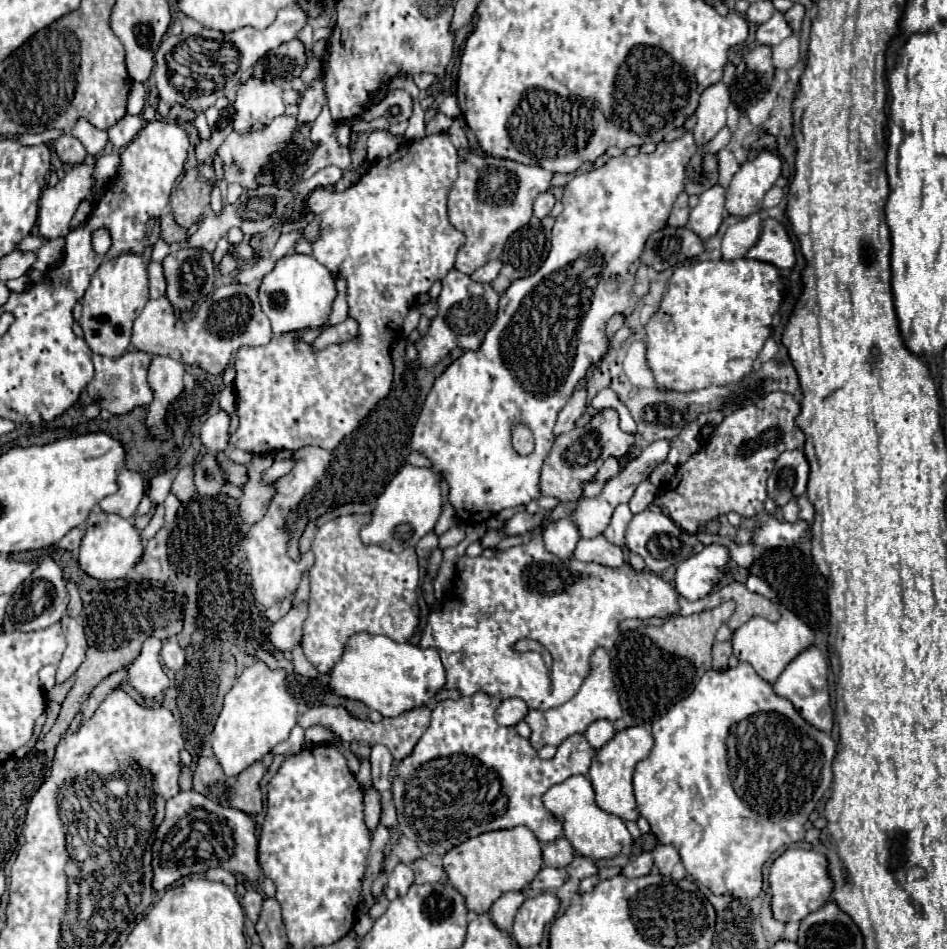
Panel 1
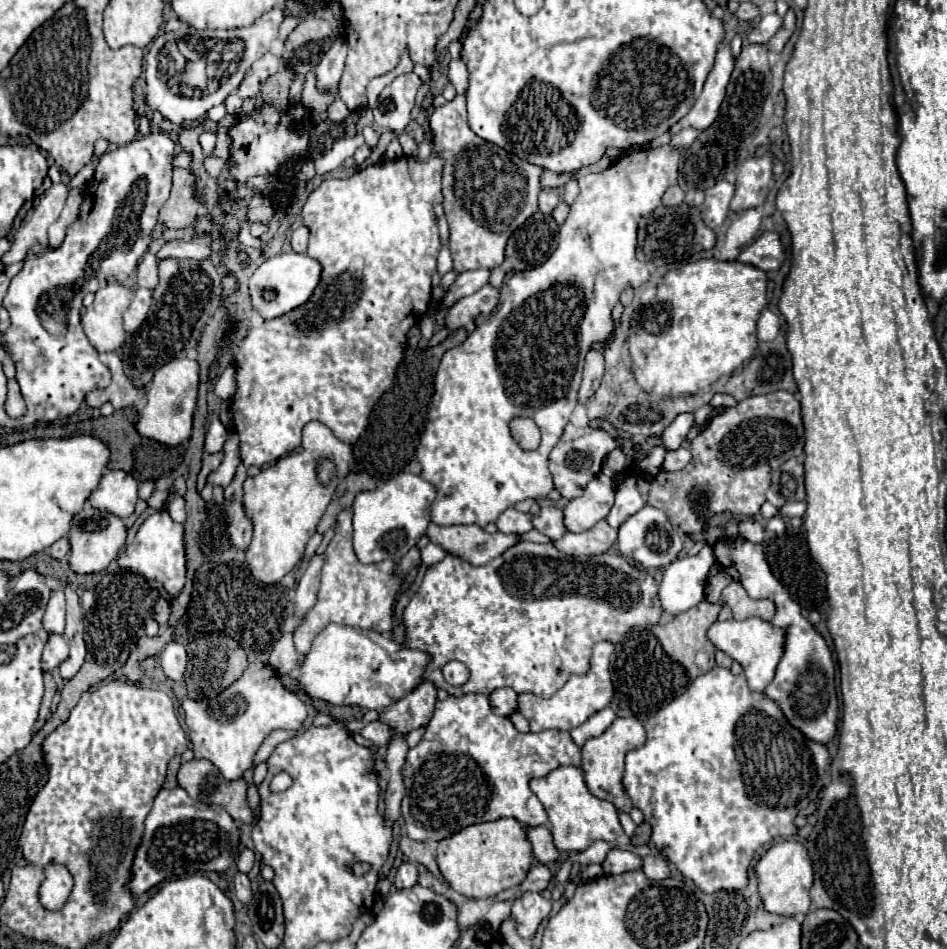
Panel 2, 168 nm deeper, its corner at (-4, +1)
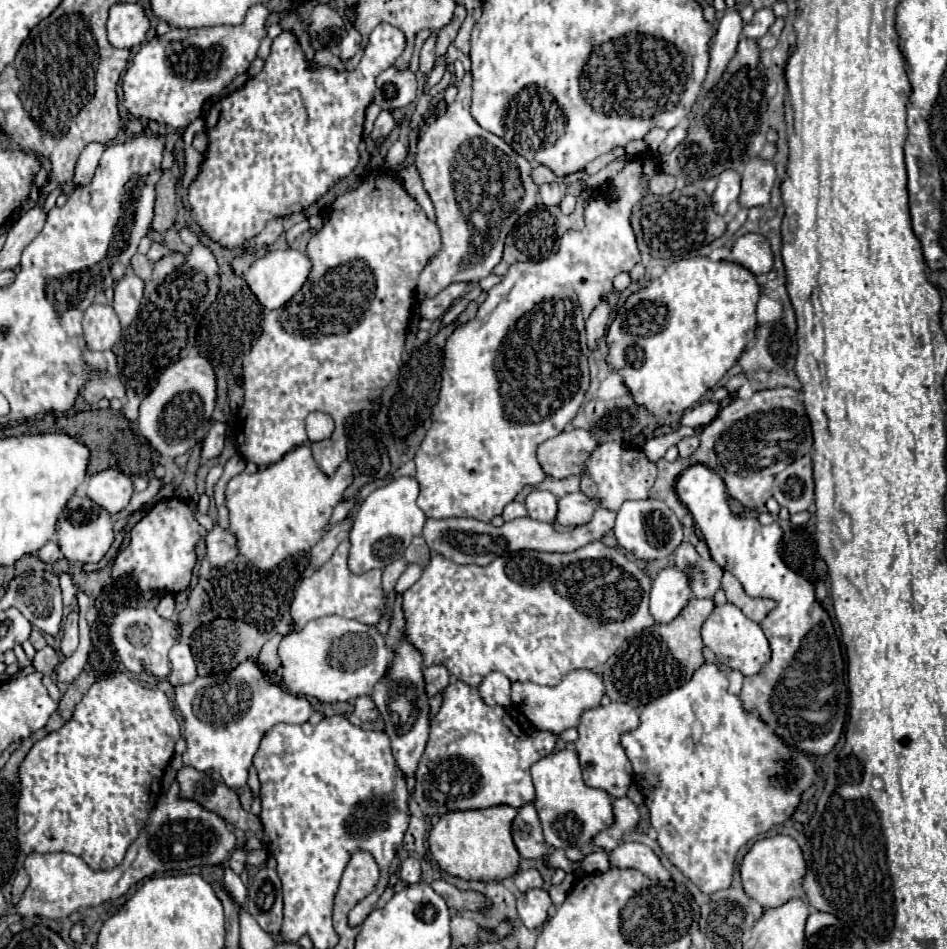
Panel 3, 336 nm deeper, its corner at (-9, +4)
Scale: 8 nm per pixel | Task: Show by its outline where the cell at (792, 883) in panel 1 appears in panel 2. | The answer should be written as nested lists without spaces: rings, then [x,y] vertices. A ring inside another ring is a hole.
[[[783,841],[783,843],[773,845],[757,861],[755,875],[757,875],[757,889],[761,895],[761,901],[769,913],[777,913],[783,917],[807,913],[811,905],[809,889],[813,885],[813,867],[811,867],[807,849],[801,843]]]

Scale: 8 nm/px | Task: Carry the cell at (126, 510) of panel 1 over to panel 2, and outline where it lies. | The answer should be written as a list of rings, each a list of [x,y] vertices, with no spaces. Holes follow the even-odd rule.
[[[105,471],[97,489],[89,495],[95,509],[109,511],[121,519],[129,517],[137,501],[137,481],[125,471]]]

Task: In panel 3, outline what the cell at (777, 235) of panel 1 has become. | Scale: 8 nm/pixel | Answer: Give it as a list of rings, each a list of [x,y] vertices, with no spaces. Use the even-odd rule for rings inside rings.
[[[744,234],[736,240],[726,260],[742,264],[744,268],[748,268],[750,272],[758,276],[758,274],[766,274],[772,270],[774,254],[772,254],[770,242],[762,234]]]

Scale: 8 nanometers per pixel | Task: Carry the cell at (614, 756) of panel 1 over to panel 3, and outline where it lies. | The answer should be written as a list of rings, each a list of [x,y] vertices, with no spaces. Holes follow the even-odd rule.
[[[610,702],[608,706],[598,706],[582,714],[582,722],[578,726],[580,738],[576,740],[576,752],[582,766],[584,784],[592,788],[600,788],[608,792],[612,798],[626,796],[630,784],[632,784],[632,764],[628,756],[624,754],[624,748],[620,744],[622,734],[636,730],[640,726],[640,716],[634,708],[622,704],[622,702]]]

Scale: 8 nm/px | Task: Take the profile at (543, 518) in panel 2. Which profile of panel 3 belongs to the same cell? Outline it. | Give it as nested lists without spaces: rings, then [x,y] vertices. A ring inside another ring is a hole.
[[[534,490],[526,498],[526,510],[528,510],[530,518],[552,524],[556,520],[556,514],[558,514],[558,498],[550,492]]]

